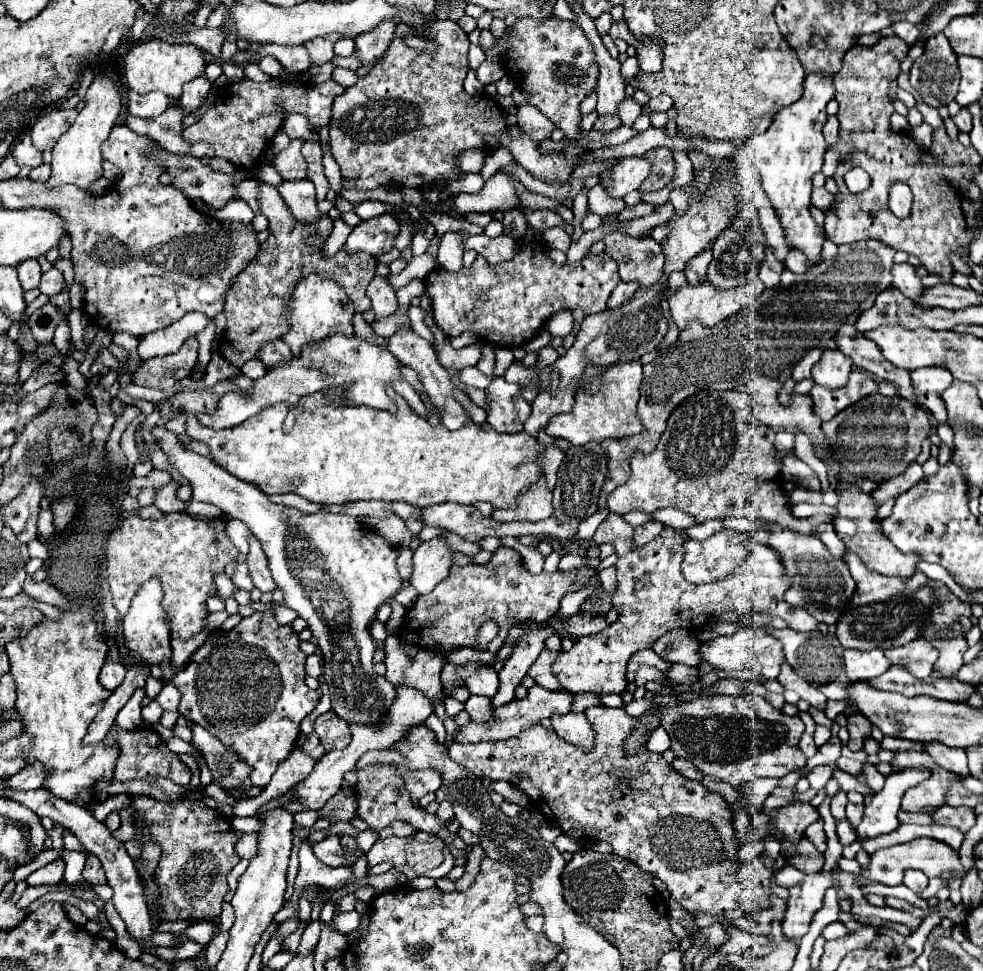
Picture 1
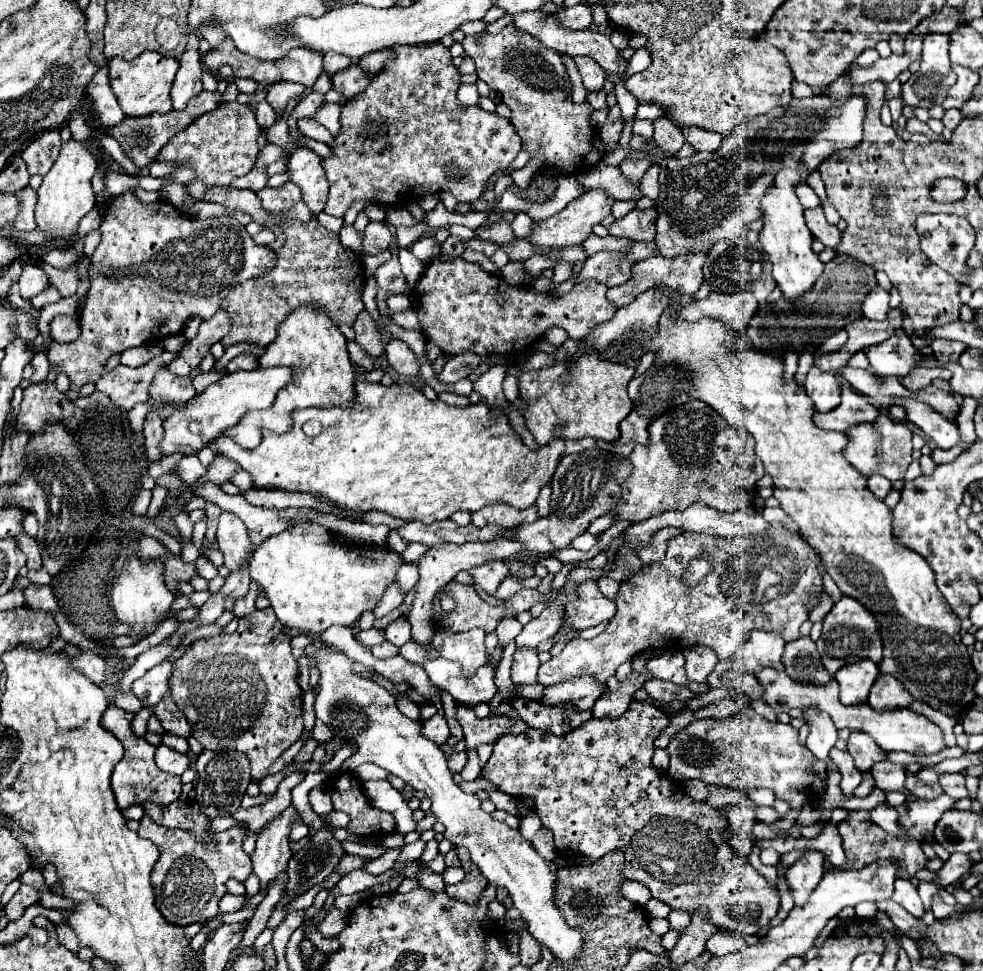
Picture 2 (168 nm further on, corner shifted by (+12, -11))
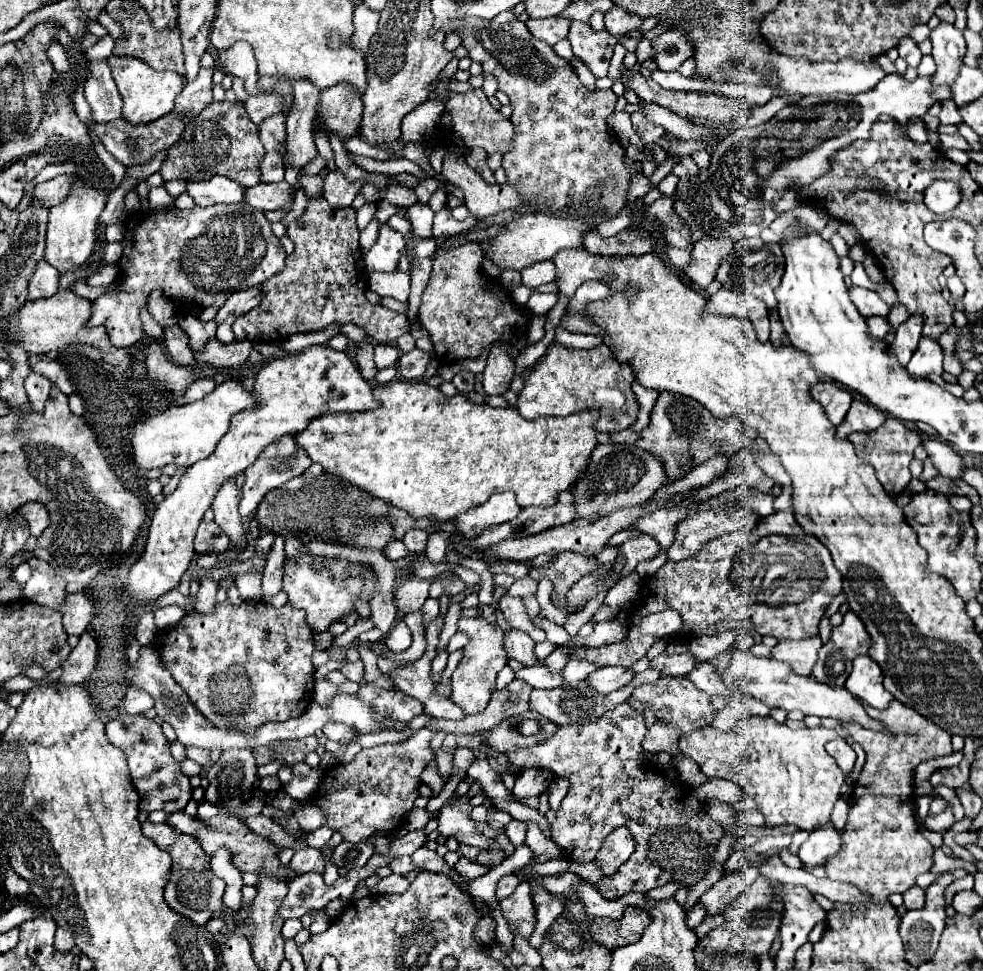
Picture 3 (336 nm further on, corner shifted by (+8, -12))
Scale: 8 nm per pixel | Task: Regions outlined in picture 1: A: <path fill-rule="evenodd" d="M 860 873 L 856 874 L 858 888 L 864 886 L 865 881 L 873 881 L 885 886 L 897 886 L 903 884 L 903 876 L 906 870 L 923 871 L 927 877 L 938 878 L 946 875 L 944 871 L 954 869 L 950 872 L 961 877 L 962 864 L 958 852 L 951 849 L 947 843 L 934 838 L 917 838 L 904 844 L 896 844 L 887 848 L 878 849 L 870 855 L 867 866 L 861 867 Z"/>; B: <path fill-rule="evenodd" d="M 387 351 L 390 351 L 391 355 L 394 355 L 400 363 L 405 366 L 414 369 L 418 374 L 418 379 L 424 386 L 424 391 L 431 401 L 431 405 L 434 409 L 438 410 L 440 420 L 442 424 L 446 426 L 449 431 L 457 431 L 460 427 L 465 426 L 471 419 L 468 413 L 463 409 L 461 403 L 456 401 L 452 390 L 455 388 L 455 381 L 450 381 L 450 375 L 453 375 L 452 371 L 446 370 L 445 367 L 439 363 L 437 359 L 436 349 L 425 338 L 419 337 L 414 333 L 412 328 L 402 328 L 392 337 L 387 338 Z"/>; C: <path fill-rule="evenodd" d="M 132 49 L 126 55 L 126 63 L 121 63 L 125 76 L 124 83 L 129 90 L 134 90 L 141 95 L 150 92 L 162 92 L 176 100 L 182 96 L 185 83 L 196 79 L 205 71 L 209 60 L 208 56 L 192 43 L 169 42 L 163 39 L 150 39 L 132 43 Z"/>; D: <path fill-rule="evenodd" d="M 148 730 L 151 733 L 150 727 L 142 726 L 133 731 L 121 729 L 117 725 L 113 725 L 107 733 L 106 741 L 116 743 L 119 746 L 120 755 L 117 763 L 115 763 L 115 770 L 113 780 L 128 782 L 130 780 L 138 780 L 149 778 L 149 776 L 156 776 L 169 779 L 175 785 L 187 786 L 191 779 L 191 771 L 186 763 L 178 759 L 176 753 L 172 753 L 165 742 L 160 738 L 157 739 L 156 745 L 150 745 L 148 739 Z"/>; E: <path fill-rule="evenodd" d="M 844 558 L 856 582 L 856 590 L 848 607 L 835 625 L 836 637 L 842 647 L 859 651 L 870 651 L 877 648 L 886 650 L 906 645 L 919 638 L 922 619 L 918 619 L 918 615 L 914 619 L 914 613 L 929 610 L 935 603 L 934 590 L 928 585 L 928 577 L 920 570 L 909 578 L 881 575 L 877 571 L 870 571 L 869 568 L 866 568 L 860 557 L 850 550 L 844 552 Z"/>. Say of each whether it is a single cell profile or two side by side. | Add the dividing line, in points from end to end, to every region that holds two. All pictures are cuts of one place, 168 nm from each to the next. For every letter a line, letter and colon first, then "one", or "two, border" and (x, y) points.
A: one
B: one
C: one
D: one
E: one

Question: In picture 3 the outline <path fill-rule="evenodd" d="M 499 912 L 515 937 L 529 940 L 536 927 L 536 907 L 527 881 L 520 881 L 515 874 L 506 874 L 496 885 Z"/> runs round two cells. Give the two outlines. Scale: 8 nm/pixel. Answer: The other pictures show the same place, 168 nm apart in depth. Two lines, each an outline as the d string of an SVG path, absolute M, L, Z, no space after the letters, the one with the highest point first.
M506 874L499 879L496 885L496 900L501 901L505 897L509 897L516 887L521 883L520 879L515 874Z
M522 881L509 897L497 901L499 912L515 937L529 940L536 927L536 907L531 896L531 887Z

